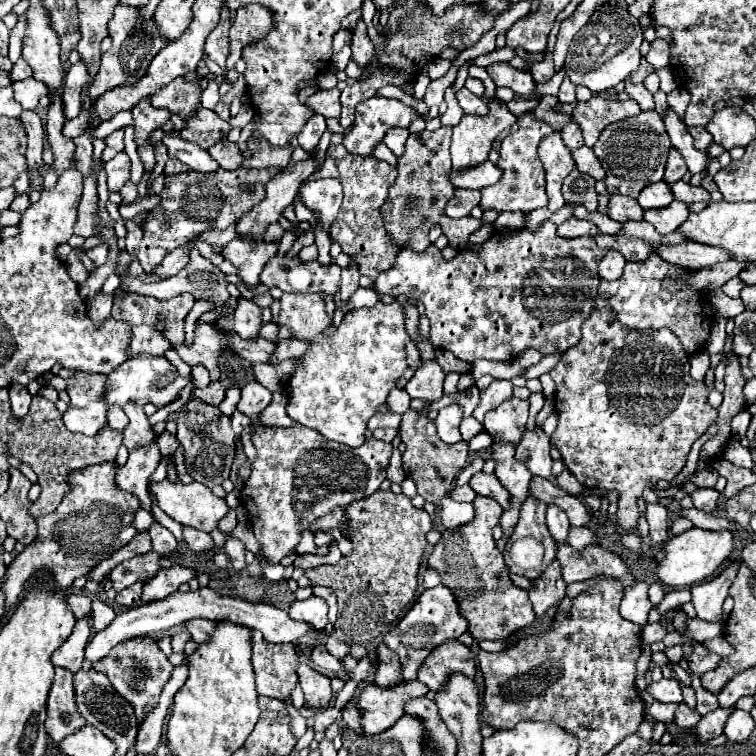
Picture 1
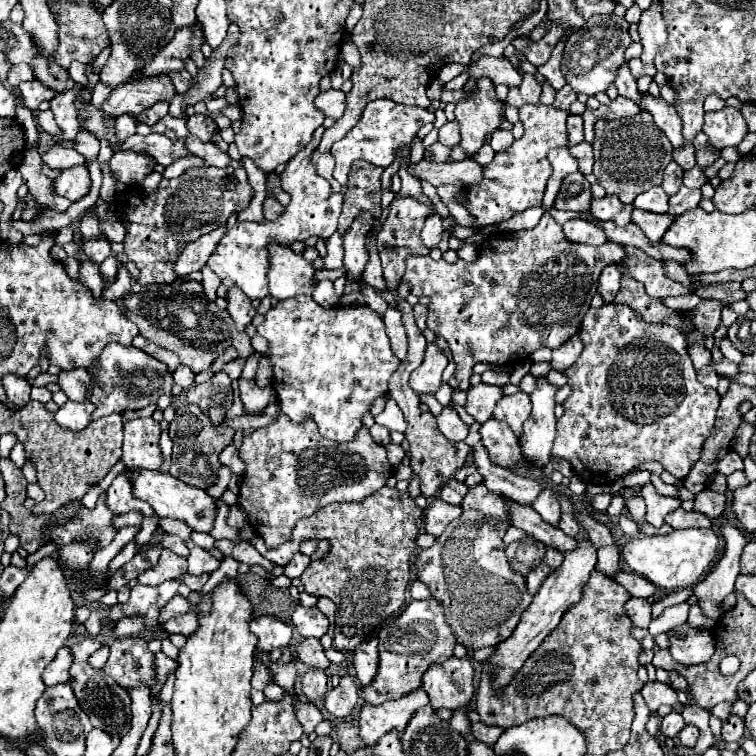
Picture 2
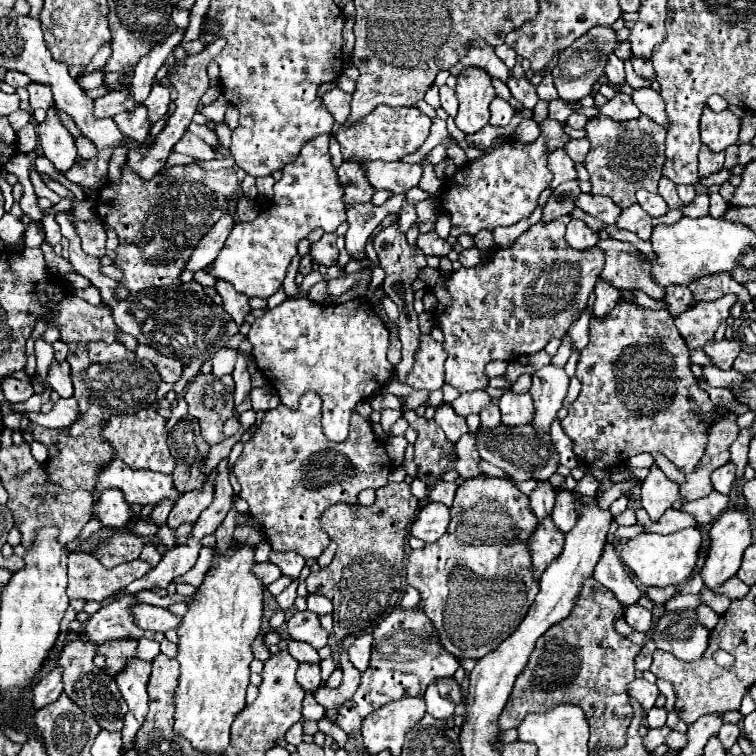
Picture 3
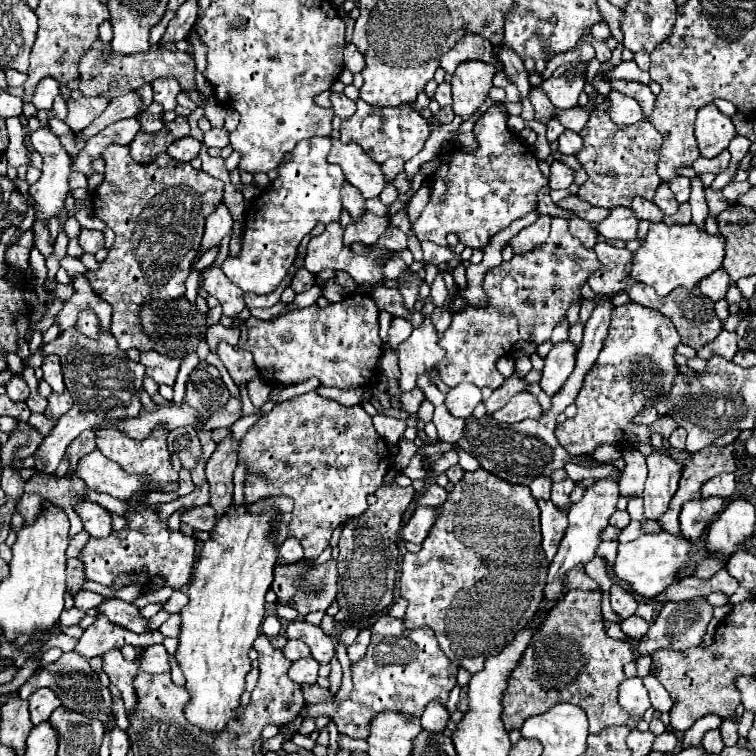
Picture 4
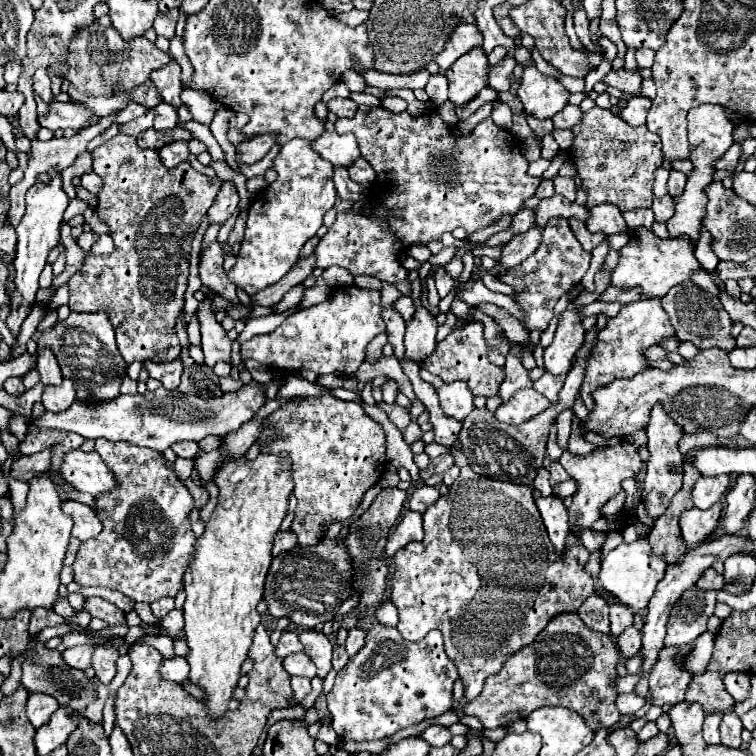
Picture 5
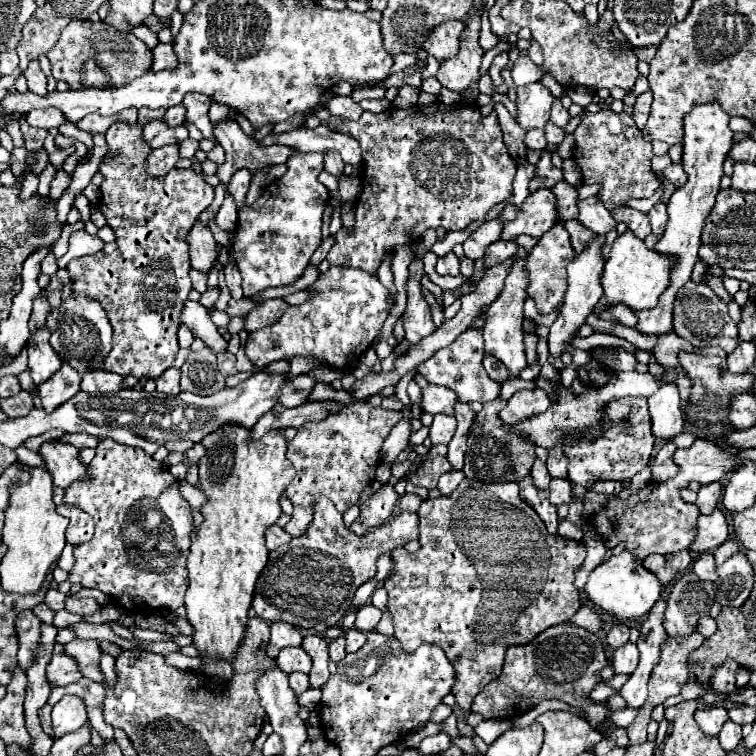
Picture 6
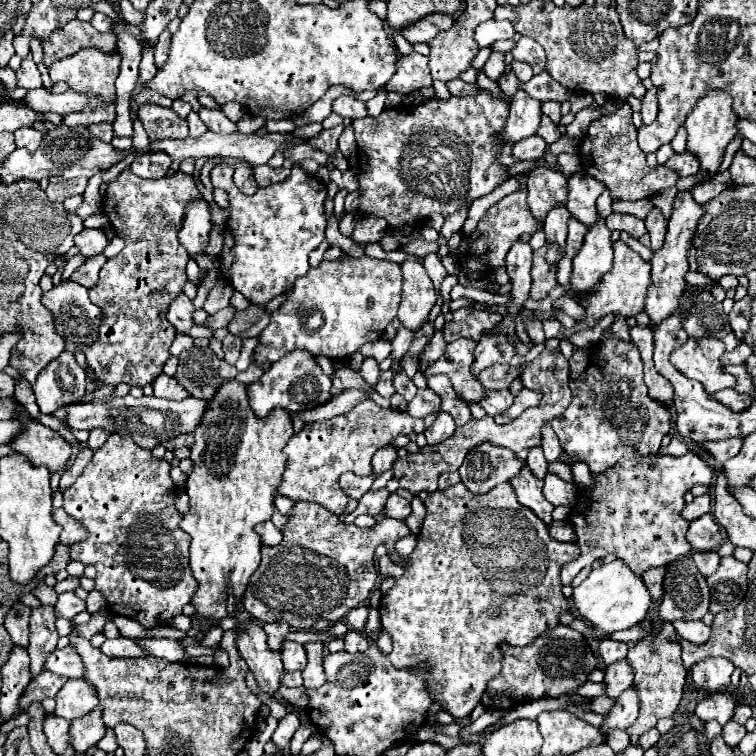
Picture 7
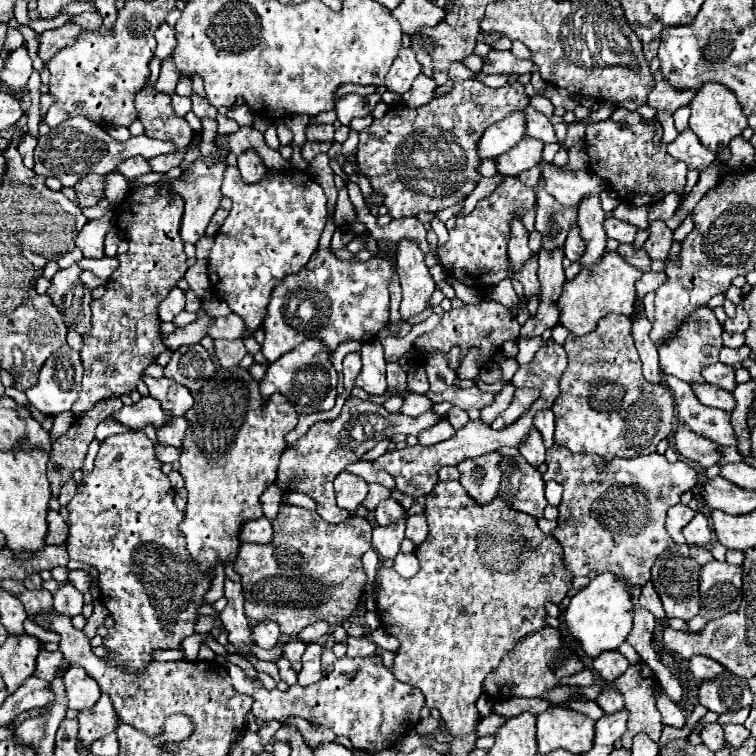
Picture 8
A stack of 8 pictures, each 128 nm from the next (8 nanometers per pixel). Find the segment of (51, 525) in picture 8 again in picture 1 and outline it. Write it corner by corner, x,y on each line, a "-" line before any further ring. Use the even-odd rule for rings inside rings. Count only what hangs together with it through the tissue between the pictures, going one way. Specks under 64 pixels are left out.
152,444
152,448
148,448
148,452
144,452
142,448
140,448
140,452
132,452
128,456
126,466
116,472
116,488
134,494
138,498
140,506
148,512
152,512
152,500
148,496
148,480
150,480
152,472
156,470
160,458
162,456
158,450
158,444
-
158,522
152,524
150,532
152,532
152,546
154,546
154,550
156,550
160,556
170,556
170,554
176,552
178,542
176,542
176,538
172,536
172,532
168,532
166,528
162,528

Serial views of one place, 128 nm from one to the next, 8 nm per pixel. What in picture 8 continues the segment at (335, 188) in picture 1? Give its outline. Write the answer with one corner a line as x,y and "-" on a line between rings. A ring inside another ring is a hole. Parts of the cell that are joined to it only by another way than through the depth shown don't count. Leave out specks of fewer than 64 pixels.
228,166
224,172
222,194
232,200
232,210
218,234
214,236
214,246
208,256
208,278
212,282
214,292
220,300
224,300
232,314
240,316
246,332
254,334
264,318
264,308
268,306
268,296
272,286
278,284
284,276
298,272
310,260
310,256
318,250
320,234
326,224
326,196
320,184
306,172
278,172
274,176
264,176
256,184
242,182
240,170
236,166

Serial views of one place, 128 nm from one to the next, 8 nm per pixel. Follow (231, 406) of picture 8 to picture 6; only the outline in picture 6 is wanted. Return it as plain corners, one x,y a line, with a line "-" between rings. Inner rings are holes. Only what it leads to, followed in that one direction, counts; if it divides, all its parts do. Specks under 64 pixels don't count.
226,424
220,430
206,434
200,444
206,448
206,454
198,460
200,478
196,482
196,488
206,494
208,502
200,508
200,514
204,516
202,524
190,534
192,546
188,554
190,586
186,592
186,616
188,622
194,626
194,646
198,646
198,650
202,652
204,664
210,664
216,660
230,662
234,650
240,644
240,636
244,636
244,624
248,622
254,584
268,560
264,532
266,526
272,526
282,514
278,500
284,488
290,484
294,468
286,458
288,442
280,434
280,430
272,430
260,440
252,440
248,428
238,424

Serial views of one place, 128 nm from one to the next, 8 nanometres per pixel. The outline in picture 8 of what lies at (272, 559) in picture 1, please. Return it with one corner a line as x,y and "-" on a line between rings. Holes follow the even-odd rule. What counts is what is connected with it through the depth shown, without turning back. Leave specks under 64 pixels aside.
350,396
342,408
342,414
332,422
316,422
310,426
310,430
292,446
288,446
282,454
280,466
278,466
278,480
276,484
284,488
286,492
304,492
310,498
316,500
318,508
316,512
330,524
340,524
340,520
346,520
348,512
336,506
336,494
334,494
334,478
348,466
360,460
364,452
374,448
380,440
390,438
394,434
418,434
424,428
430,428
438,424
444,416
438,416
434,410
428,410
426,414
418,418
408,418
404,414
392,414
384,406
360,400
356,396

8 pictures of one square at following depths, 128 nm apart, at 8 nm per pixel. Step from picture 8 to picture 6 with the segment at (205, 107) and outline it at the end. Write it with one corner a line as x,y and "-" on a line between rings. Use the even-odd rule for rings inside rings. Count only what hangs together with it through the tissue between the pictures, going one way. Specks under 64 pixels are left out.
234,118
216,124
214,136
220,142
220,146
226,150
226,162
218,166
216,172
224,188
228,188
232,174
240,168
248,168
250,172
256,172
268,164
286,164
288,158
294,154
294,148
280,146
280,144
260,148
254,138
242,132
242,128
-
226,190
226,198
224,198
224,202
222,202
222,206
220,206
218,214
216,214
216,224
222,230
230,232
236,226
236,218
238,218
238,214
236,214
236,202
232,202
232,198
230,198
230,194

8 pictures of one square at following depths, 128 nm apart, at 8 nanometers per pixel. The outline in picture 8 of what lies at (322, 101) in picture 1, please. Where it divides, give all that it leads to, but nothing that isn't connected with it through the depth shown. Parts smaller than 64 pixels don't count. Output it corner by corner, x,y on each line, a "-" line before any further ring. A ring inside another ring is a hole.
377,92
370,94
370,96
358,96
358,94
346,94
340,96
336,102
336,114
338,120
344,126
350,126
350,122
354,118
362,118
368,116
372,112
372,108
376,106
376,102
380,102
381,95

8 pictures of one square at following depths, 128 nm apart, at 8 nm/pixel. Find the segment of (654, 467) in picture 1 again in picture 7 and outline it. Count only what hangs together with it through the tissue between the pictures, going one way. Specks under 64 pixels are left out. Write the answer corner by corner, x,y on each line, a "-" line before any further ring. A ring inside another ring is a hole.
712,90
696,102
696,106
686,118
686,130
688,130
688,150
694,152
696,158
700,160
700,170
706,170
710,174
718,172
726,144
738,134
736,122
738,116
732,110
732,96
728,92
-
690,190
676,194
674,212
668,222
666,242
664,242
662,250
654,252
654,258
652,258
652,288
648,288
648,292
646,292
646,306
644,306
644,312
652,318
652,326
658,324
660,320
664,320
664,316
668,312
672,312
672,308
676,308
678,296
686,288
686,280
684,280
684,274
688,272
686,258
688,258
690,244
692,244
692,232
696,230
696,220
700,220
700,212
704,212
704,208
694,202

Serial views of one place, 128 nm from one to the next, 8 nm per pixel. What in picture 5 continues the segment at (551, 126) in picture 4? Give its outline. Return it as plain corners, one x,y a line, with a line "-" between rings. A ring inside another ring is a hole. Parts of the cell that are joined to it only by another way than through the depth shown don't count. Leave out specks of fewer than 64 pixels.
552,134
544,136
544,140
542,140
542,158
546,158
546,160
552,160
552,158
556,156
556,152
558,152
558,150
560,150
560,148
558,148
558,144
554,142

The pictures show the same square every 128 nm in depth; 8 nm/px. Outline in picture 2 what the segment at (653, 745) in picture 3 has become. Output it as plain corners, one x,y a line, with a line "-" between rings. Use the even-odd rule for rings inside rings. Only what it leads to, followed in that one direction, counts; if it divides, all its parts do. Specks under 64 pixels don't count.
670,712
668,716
662,718
660,734
674,738
674,736
680,732
680,728
684,728
684,718
682,718
678,712

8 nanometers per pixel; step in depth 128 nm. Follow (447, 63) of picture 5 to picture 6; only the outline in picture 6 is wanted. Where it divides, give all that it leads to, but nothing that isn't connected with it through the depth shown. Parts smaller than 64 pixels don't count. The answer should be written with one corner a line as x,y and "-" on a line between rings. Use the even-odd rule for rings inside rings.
448,20
438,24
422,44
426,52
430,52
434,58
444,60
448,56
454,56
458,52
460,44
460,32
464,30
464,22
460,20

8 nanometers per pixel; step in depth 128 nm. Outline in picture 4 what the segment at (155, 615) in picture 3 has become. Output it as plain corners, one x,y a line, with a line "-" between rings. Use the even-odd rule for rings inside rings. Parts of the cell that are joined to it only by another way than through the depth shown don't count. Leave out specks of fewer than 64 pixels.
102,600
96,606
98,614
104,614
112,624
118,624
122,628
128,628
130,632
148,632
148,620
140,618
138,608
134,608
128,602
122,600

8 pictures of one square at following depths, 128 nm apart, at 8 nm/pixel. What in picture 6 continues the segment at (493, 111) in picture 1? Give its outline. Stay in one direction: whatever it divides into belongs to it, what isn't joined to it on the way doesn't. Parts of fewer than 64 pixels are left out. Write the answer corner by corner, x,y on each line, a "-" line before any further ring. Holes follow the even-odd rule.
480,6
466,20
466,26
464,26
464,30
460,34
460,50
458,50
458,54
440,62
440,70
436,74
436,80
442,86
446,86
448,90
462,92
464,88
478,82
478,78
480,78
478,68
480,68
480,62
482,62
484,50
478,44
478,34
480,34
482,12
484,12
484,6

